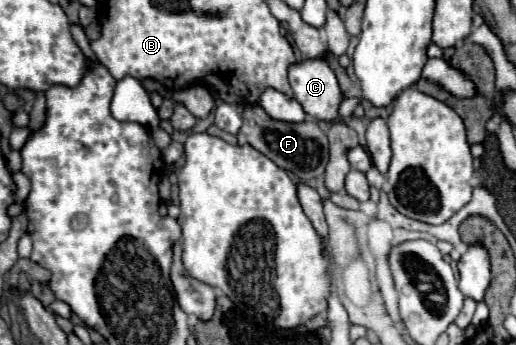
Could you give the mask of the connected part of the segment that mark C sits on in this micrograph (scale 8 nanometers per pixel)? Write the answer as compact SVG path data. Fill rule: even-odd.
M306 58L302 62L288 66L288 78L294 98L302 104L306 114L310 114L316 120L328 120L328 122L338 116L338 104L342 100L342 92L332 68L324 58Z

